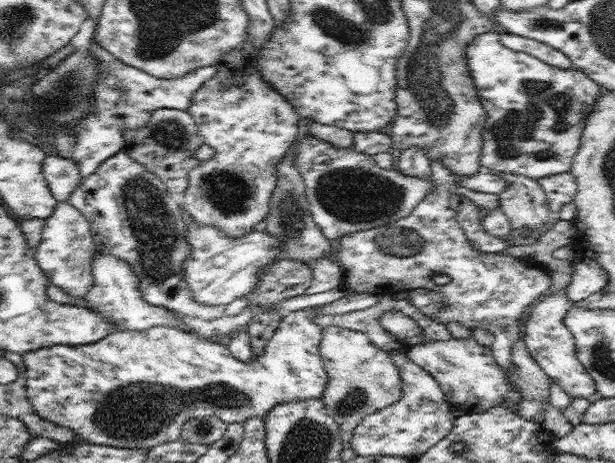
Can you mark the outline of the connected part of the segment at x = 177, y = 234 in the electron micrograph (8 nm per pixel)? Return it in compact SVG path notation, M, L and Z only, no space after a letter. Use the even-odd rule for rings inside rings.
M121 150L101 162L72 192L69 201L91 225L96 252L128 262L138 278L138 290L150 304L202 321L235 316L249 306L249 300L243 298L216 306L200 304L192 298L183 273L184 260L190 255L186 237L190 226L186 222L188 216L172 200L167 186L126 151Z

